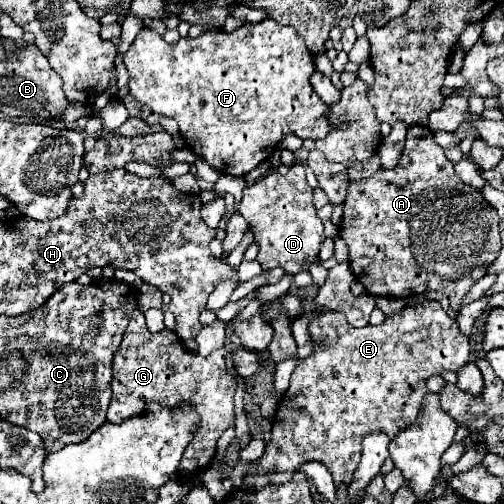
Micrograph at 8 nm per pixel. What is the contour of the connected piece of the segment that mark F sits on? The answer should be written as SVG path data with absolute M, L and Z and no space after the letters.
M271 17L253 25L241 25L233 33L209 31L197 39L183 37L175 45L169 45L157 31L145 27L123 55L123 65L129 71L129 91L135 101L149 107L151 113L175 119L195 155L225 175L245 175L255 169L287 133L295 133L301 139L323 139L331 129L327 123L329 107L309 85L309 77L315 71L313 55L293 27L285 27Z

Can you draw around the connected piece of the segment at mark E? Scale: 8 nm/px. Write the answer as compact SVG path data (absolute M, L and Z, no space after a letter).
M425 293L423 296L438 303L421 303L401 309L401 329L377 329L377 325L357 329L337 311L325 311L315 317L321 321L309 323L311 339L315 339L315 351L303 359L291 375L291 385L273 417L271 439L265 453L249 465L249 471L245 471L247 475L265 473L271 485L281 485L297 473L299 465L307 461L323 461L335 483L349 483L361 461L361 443L369 433L381 431L393 439L417 419L421 401L427 393L427 379L431 375L441 375L441 371L459 371L469 361L471 353L469 339L457 331L455 319L445 313L449 309L447 296L442 293Z

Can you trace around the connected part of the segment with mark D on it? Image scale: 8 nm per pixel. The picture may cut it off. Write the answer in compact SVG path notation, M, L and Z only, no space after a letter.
M295 163L287 175L271 171L255 185L245 187L239 213L255 233L255 243L259 245L257 261L263 269L281 267L287 275L297 275L317 261L325 231L313 205L313 189L305 181L305 165Z

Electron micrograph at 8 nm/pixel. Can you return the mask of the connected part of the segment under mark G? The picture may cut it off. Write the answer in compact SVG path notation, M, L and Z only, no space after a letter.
M137 309L123 333L123 341L113 357L113 397L107 411L109 423L121 423L133 415L141 415L149 401L157 401L161 405L169 405L169 409L177 409L181 403L187 403L199 415L199 425L193 431L193 441L189 441L187 451L183 453L179 473L173 477L183 481L201 479L203 471L215 459L217 439L223 431L235 423L233 413L233 385L235 381L225 371L225 349L211 353L209 357L201 357L181 343L181 339L163 329L161 333L149 333L143 313Z

